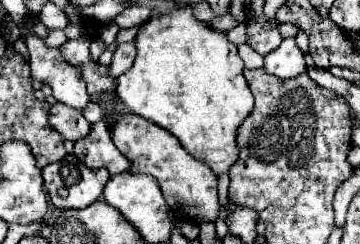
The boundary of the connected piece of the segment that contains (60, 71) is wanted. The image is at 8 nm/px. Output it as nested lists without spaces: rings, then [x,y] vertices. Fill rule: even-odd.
[[[31,32],[25,36],[25,44],[31,54],[31,78],[51,86],[57,102],[83,110],[89,102],[89,94],[81,70],[63,58],[61,48],[47,46]]]

